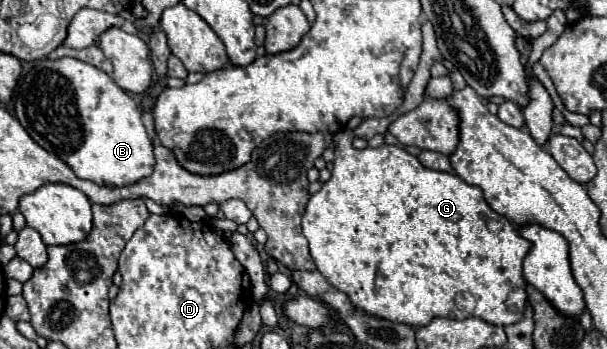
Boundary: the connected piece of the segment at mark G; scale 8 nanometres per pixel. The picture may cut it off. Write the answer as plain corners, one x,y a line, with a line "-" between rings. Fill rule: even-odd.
343,128
335,134
335,162
333,162
333,170
331,170
331,178
329,182
323,184
323,188
319,192
315,192
305,208
303,214
303,234
309,240
309,250
311,250
311,258
317,266
317,270
327,278
327,282
331,286
335,286
337,290
345,292
349,296
349,300
363,312
371,314
371,316
379,316
391,322
403,322
409,324
413,328
421,328
427,326
433,318
437,316
445,316
445,318
459,318
463,320
470,316
477,316
489,324
495,326
509,326
515,324
517,320
523,318
523,310
525,310
525,302
527,302
527,292
525,292
525,280
521,274
521,264
525,254
529,252
531,244
519,236
517,226
513,222
509,222
507,218
495,214
489,204
483,198
483,192
477,186
467,184
465,180
461,180
457,174
453,172
437,172
437,170
427,170
421,166
421,162
405,152
399,146
389,146
383,144
379,148
365,148
365,150
355,150
351,143
355,138
354,133
349,128

